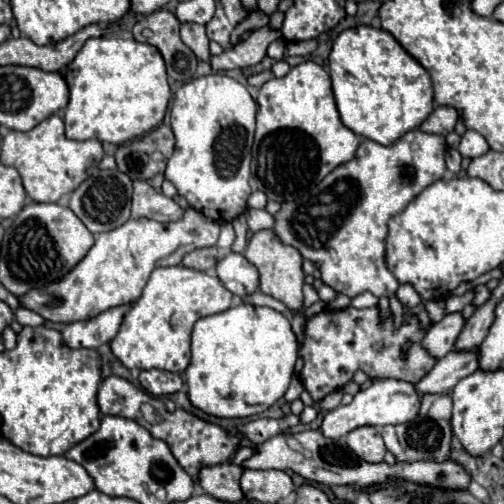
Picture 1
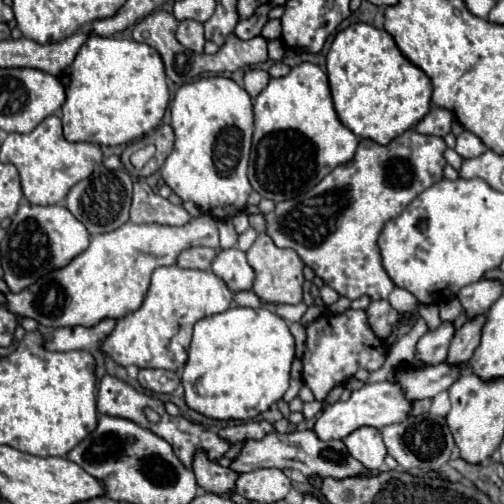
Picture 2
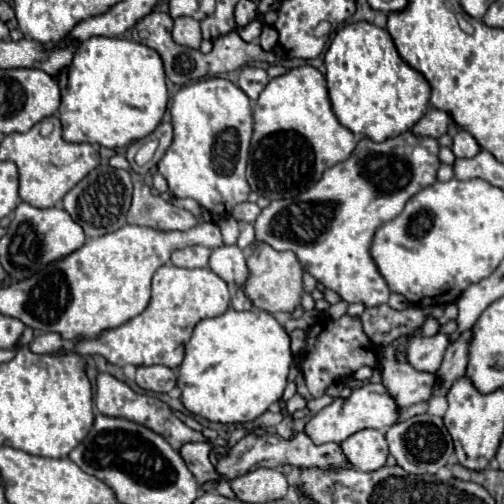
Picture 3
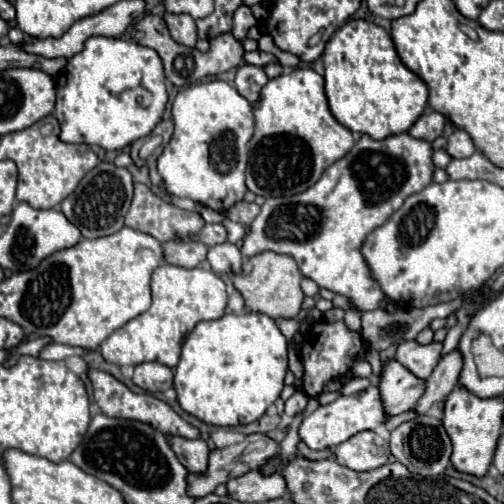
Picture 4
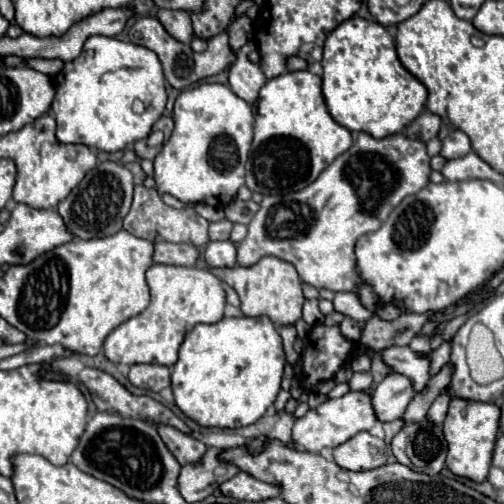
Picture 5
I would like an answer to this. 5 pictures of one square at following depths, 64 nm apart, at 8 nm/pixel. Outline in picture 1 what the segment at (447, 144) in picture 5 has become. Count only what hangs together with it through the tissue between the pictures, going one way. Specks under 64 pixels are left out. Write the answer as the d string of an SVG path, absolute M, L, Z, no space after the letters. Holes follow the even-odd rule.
M466 130L466 134L460 138L460 146L458 146L458 152L464 156L464 158L476 158L476 156L482 156L490 150L488 142L474 130Z

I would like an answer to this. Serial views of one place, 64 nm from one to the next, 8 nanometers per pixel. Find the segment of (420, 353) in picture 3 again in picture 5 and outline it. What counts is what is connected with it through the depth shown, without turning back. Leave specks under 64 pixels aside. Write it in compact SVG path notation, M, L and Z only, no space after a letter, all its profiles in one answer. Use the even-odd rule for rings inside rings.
M390 346L380 352L382 362L398 374L404 374L412 380L414 390L422 392L426 382L430 380L428 374L428 358L418 358L408 346Z

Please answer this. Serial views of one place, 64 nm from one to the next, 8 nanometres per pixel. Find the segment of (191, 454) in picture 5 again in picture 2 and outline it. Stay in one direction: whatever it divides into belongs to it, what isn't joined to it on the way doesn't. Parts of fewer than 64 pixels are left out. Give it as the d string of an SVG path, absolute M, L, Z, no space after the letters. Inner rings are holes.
M196 450L194 452L194 460L192 460L192 472L198 480L198 486L212 490L216 494L228 494L234 490L234 482L238 478L236 472L232 472L230 468L222 468L218 464L214 464L212 460L208 460L204 450Z

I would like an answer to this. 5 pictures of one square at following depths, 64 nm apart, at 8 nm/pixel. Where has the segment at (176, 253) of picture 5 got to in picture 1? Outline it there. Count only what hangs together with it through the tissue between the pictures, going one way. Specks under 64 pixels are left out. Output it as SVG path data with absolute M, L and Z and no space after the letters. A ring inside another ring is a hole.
M196 248L182 258L182 266L210 272L216 266L216 260L218 260L218 248Z

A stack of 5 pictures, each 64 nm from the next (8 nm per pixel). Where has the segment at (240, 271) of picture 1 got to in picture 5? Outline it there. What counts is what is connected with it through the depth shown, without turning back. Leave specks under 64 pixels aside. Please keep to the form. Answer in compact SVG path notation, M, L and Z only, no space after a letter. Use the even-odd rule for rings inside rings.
M222 240L222 242L208 242L208 246L204 248L204 258L210 266L228 266L234 268L236 266L236 246L230 240Z

